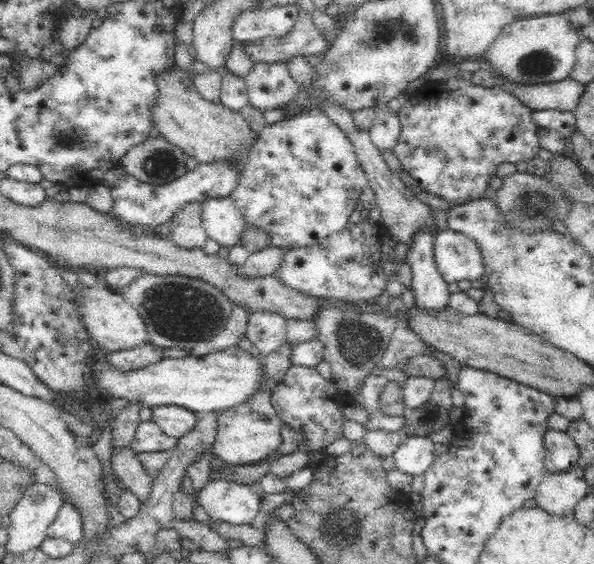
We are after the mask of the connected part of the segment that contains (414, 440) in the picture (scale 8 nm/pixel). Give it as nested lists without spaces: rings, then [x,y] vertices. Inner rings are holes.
[[[405,436],[393,455],[398,470],[422,477],[433,466],[436,457],[433,453],[433,445],[429,437]]]

